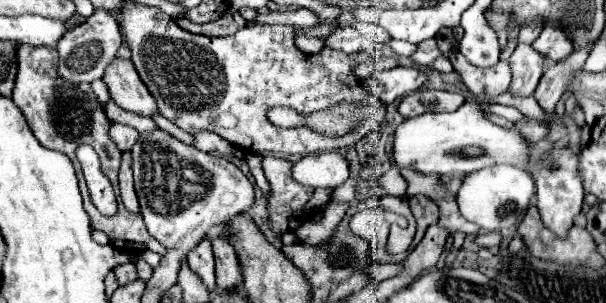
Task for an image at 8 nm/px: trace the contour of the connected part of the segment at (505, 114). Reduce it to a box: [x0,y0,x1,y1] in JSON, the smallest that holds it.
[486,104,524,122]

